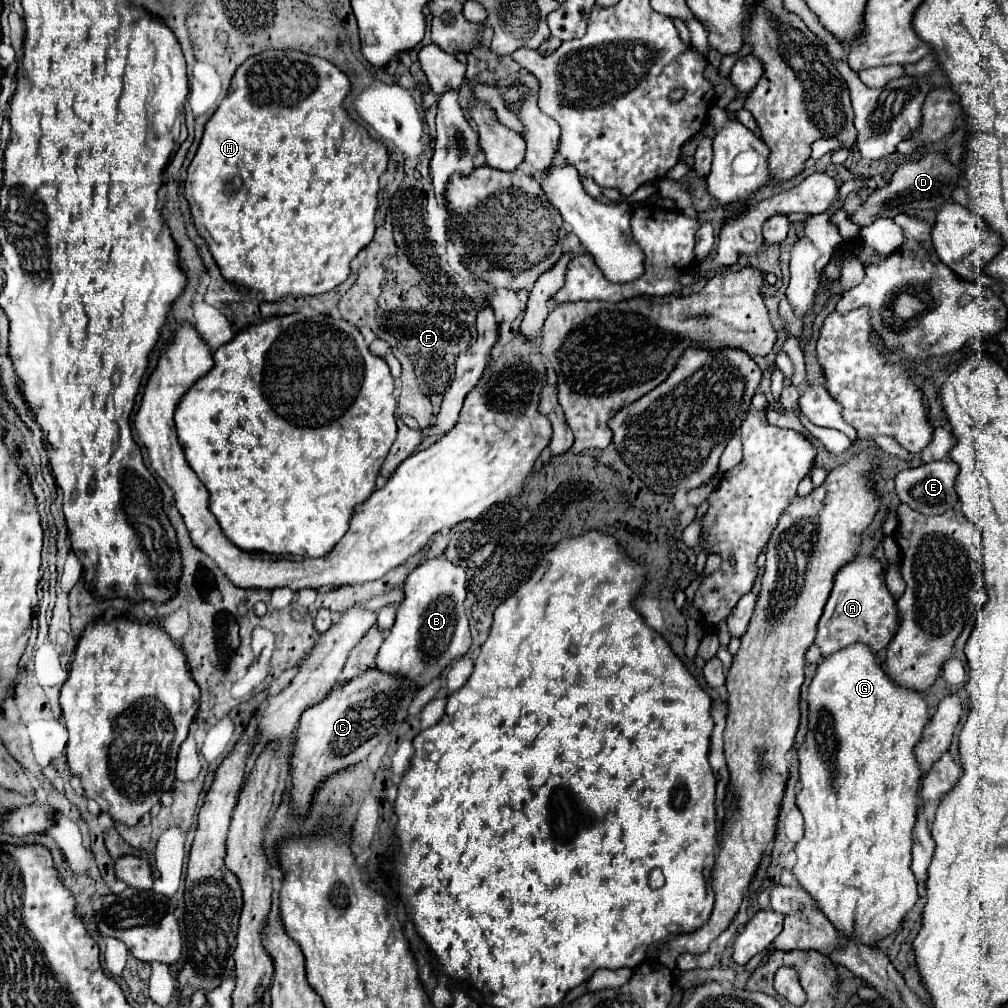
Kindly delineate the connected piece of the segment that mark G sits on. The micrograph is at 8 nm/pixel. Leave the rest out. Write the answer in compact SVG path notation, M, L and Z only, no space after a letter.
M864 642L850 644L838 652L822 658L822 662L818 664L816 674L808 686L806 702L808 702L808 734L804 738L804 744L798 748L798 762L800 762L798 772L800 772L802 790L796 796L796 806L800 808L800 812L804 816L804 838L794 848L798 860L796 860L796 866L792 872L798 878L798 882L802 884L802 888L812 898L816 898L816 904L820 904L820 910L826 912L826 916L832 924L840 926L840 930L844 930L844 934L854 936L858 942L876 946L884 936L888 936L900 928L902 918L912 910L912 906L918 900L918 886L916 886L914 874L910 870L910 860L912 860L912 846L914 846L912 830L914 830L916 818L918 818L918 804L920 804L922 770L918 766L914 748L920 742L922 730L930 720L928 702L922 692L908 690L908 688L892 682L888 678L888 674L884 672L884 666L878 660L878 654L872 650L872 646L868 646Z

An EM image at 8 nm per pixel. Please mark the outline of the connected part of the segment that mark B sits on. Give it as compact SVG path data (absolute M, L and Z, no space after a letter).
M444 554L422 560L404 582L404 600L396 612L396 624L386 636L376 666L384 672L400 672L426 686L438 676L454 658L468 652L472 640L468 618L464 616L466 576L464 568L450 562Z

